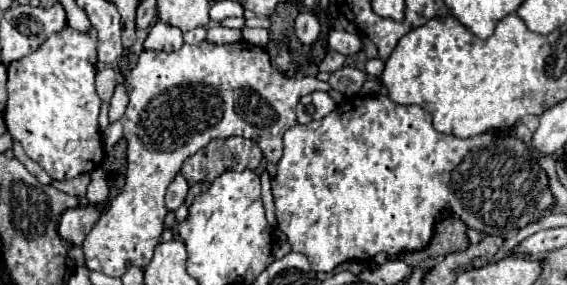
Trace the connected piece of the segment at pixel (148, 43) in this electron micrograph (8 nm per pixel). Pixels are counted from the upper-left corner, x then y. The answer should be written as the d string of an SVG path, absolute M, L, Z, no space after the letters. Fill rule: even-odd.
M157 22L157 24L149 30L143 46L145 46L147 50L163 50L163 52L179 50L179 48L183 46L183 32L181 32L179 28L175 28L175 26Z

